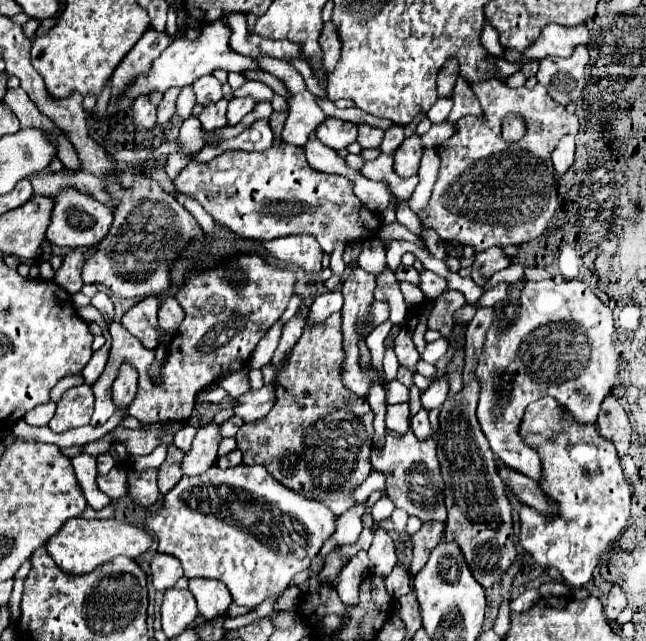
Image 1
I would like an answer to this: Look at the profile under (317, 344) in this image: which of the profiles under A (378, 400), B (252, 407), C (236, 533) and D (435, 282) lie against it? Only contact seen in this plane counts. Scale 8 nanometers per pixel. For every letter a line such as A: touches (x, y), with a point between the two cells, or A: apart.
A: touches (373, 419)
B: touches (268, 411)
C: touches (290, 487)
D: apart

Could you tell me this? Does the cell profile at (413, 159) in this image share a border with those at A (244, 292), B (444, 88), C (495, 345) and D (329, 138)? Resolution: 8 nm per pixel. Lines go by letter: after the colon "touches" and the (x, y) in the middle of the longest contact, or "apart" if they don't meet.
A: apart
B: apart
C: apart
D: apart

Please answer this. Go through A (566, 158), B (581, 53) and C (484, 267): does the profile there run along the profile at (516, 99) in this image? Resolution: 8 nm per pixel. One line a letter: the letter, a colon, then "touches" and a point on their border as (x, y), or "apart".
A: touches (554, 148)
B: touches (550, 95)
C: touches (489, 248)

